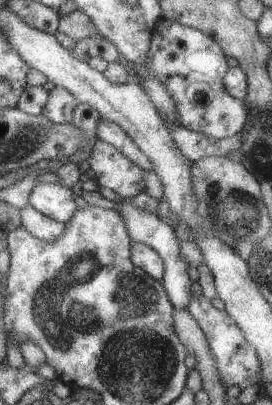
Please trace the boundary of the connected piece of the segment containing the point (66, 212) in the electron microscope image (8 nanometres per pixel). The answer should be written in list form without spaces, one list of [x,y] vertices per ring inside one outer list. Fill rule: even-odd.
[[[41,183],[34,189],[31,196],[32,204],[46,216],[63,223],[71,223],[80,210],[75,192],[71,187],[61,183]]]

